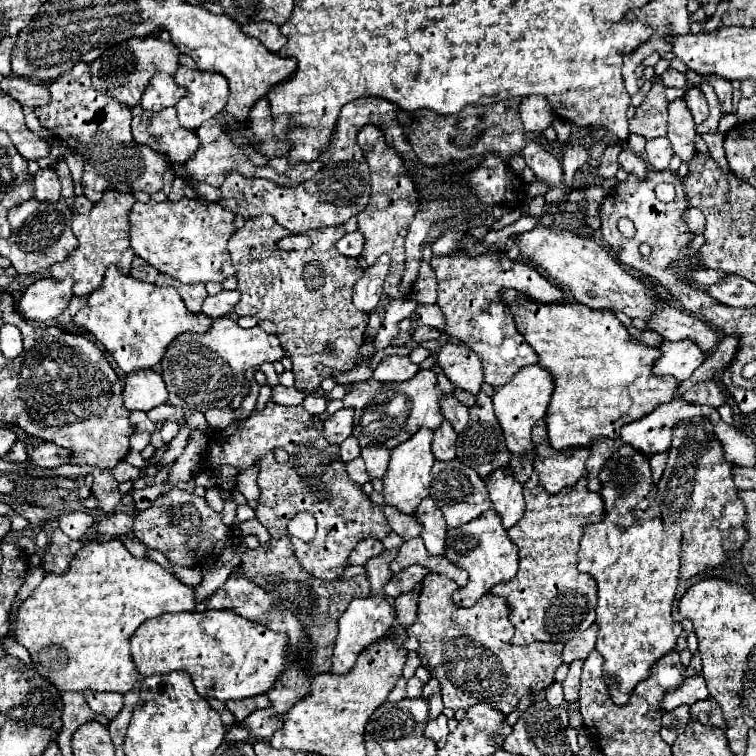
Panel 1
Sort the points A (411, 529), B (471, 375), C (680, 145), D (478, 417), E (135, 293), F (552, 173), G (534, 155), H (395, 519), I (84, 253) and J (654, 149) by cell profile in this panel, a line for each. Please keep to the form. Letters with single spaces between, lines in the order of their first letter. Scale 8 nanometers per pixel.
A H
B
C
D
E
F G
I
J

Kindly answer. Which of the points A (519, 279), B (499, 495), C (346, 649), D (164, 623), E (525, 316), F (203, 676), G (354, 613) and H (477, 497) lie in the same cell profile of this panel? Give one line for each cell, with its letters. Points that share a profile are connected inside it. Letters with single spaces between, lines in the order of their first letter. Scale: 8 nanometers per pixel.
A
B
C G
D F
E
H

